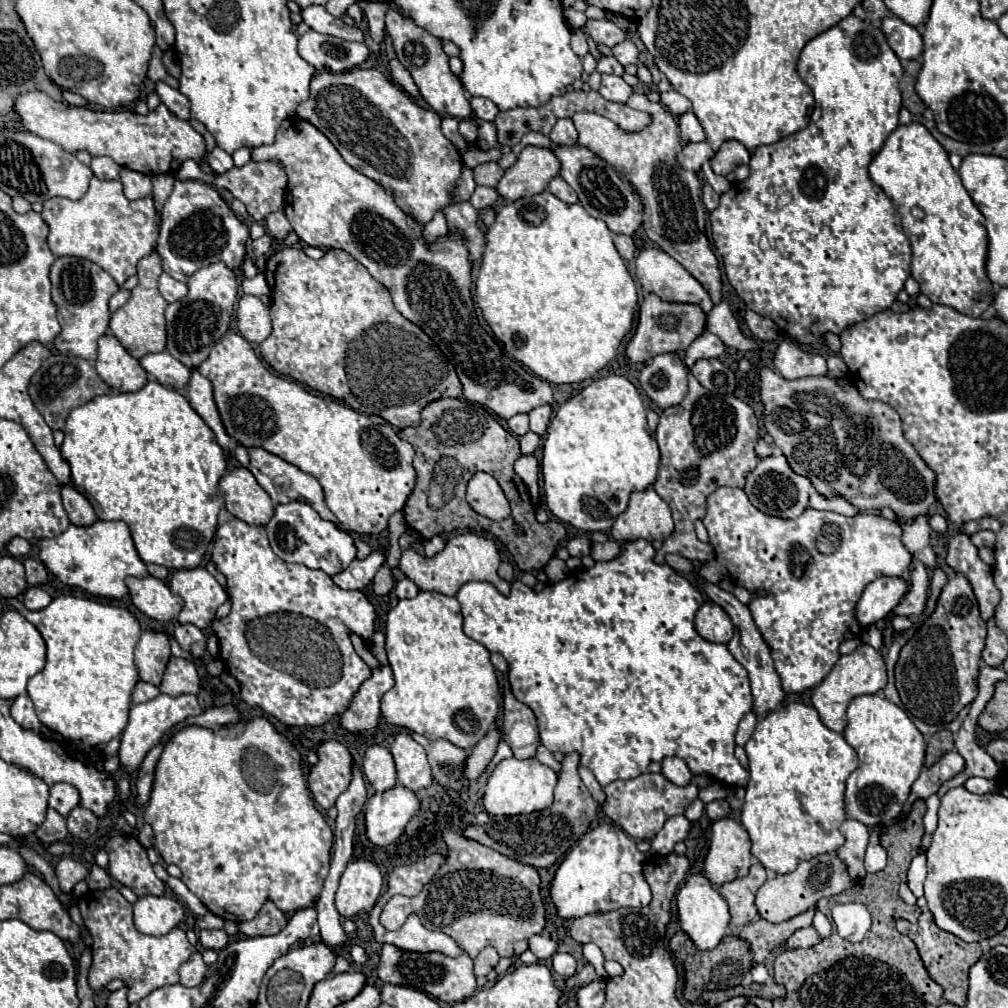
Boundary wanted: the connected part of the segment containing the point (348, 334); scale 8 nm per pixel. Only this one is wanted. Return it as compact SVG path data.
M283 248L267 260L265 278L271 288L273 330L271 336L259 344L259 350L277 374L333 396L361 414L381 416L397 428L417 426L419 414L429 402L445 396L461 396L461 382L455 368L435 342L397 312L387 288L345 250L329 248L323 258L313 260L307 258L301 248Z

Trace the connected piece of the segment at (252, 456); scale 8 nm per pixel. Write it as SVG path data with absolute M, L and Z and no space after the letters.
M249 448L249 470L255 476L255 480L263 486L263 490L271 496L273 504L285 504L289 500L305 500L307 504L311 504L319 512L321 518L339 524L337 518L335 518L335 514L327 508L327 504L323 500L323 488L321 488L319 480L313 478L311 474L307 474L307 472L299 470L297 466L285 462L283 458L267 452L265 448Z

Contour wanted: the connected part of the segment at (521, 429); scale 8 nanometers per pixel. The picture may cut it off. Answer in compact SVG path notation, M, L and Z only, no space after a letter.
M527 414L511 416L511 418L507 420L507 424L509 424L511 432L515 432L517 436L523 436L523 434L529 430L529 418L527 418Z

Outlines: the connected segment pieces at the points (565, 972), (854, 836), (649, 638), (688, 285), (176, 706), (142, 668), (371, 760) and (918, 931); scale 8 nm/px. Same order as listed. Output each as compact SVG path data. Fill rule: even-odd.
M555 954L553 956L553 970L559 976L573 976L575 974L575 958L571 954Z
M847 818L841 824L841 834L845 836L845 844L837 850L837 856L847 864L849 876L853 880L861 880L867 874L863 866L863 858L869 842L869 828L859 820Z
M639 538L639 540L621 544L621 554L617 558L609 562L595 562L593 568L587 568L587 570L583 568L579 572L573 572L565 580L557 584L549 584L537 594L531 588L527 588L521 580L511 582L509 596L499 594L497 588L493 588L493 584L489 582L467 582L455 596L461 604L461 612L465 610L465 634L481 642L489 652L499 652L507 660L509 664L507 678L509 678L511 690L517 700L525 702L535 712L541 744L549 748L553 754L577 752L581 756L579 764L583 768L589 768L601 786L607 786L619 778L625 778L625 780L637 778L639 774L647 770L651 762L661 762L667 756L683 758L693 774L707 774L709 778L719 780L727 786L747 786L749 774L733 754L737 724L741 722L745 714L751 712L751 704L753 704L747 670L729 654L725 644L709 642L697 634L693 626L693 618L699 606L703 604L703 596L699 588L693 582L689 582L685 576L675 572L669 564L657 564L653 558L655 558L655 548L651 546L651 542Z
M647 248L641 250L641 254L637 256L637 280L641 282L643 290L657 294L661 300L667 302L679 302L679 304L697 304L701 306L701 310L707 314L713 308L713 302L709 298L709 294L705 292L705 288L677 262L673 260L669 254L665 254L661 248Z
M159 694L157 698L143 702L143 704L135 704L129 710L129 724L125 726L123 734L121 734L121 746L119 746L119 760L121 760L121 768L125 772L135 772L145 754L161 740L161 736L171 730L175 724L183 722L189 716L197 716L201 712L201 706L197 702L197 698L193 694L183 694L183 696L167 696L167 694Z
M153 630L143 632L135 646L135 664L139 670L139 680L159 686L169 658L171 658L169 636L165 632Z
M369 746L363 754L363 772L369 784L377 790L389 790L397 782L393 756L385 746Z
M923 910L920 914L918 924L911 924L907 920L897 920L897 930L901 934L907 934L917 950L919 950L919 956L927 968L927 972L931 974L931 978L941 984L943 988L943 998L951 1004L957 1004L957 1006L965 1006L967 1002L967 990L969 990L969 980L967 980L967 974L969 974L969 968L981 958L981 946L977 942L963 942L961 938L937 928L933 920L932 913L929 910Z

